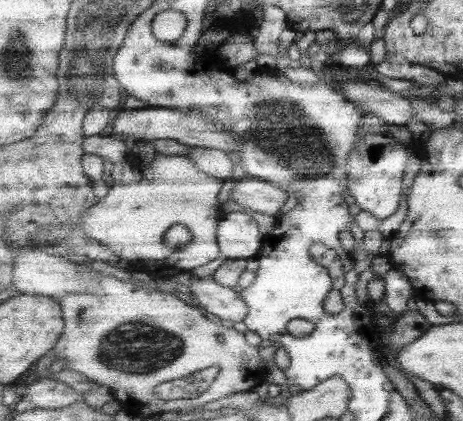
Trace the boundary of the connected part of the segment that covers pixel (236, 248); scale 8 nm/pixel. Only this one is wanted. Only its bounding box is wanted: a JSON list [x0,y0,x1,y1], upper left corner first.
[219,212,265,260]

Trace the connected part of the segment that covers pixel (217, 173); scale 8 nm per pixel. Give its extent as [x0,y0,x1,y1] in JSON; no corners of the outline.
[187,148,235,180]

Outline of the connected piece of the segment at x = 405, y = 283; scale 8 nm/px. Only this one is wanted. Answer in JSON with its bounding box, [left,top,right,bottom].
[383,268,417,320]

